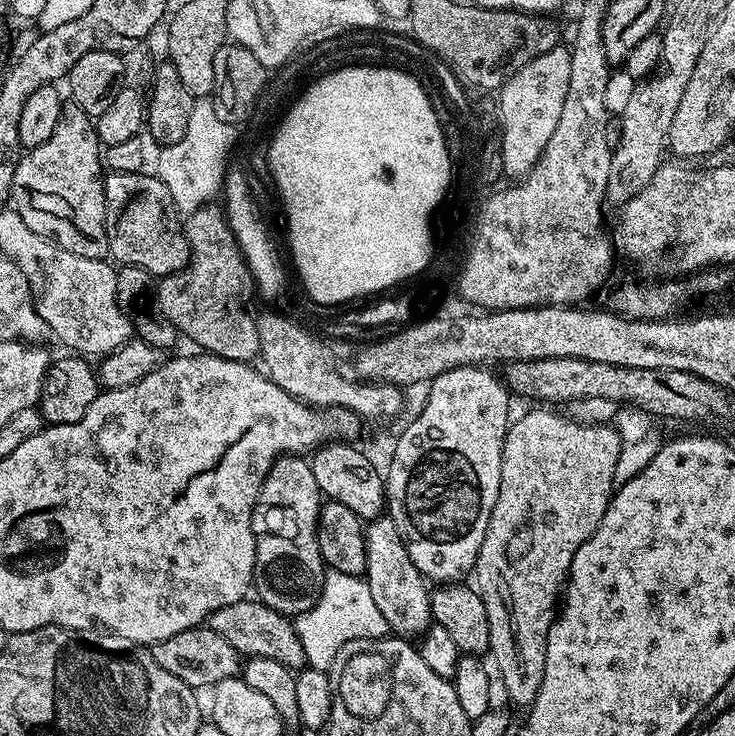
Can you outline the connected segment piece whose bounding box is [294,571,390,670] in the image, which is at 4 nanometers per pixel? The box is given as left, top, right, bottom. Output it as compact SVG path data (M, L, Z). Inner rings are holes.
M329 571L324 578L320 598L309 612L295 617L294 625L302 650L308 659L307 667L331 669L338 650L351 640L371 640L389 635L386 618L378 611L377 604L370 594L370 586L363 576L351 576Z

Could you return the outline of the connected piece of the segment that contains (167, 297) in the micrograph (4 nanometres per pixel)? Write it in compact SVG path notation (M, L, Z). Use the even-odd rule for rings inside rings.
M209 202L204 204L198 210L194 210L193 212L187 213L186 219L183 221L184 225L184 233L186 234L186 238L188 239L189 244L196 246L193 247L192 256L188 260L188 265L182 269L180 272L175 272L172 276L165 276L163 279L159 281L160 284L155 285L154 288L154 304L158 309L159 315L163 316L165 320L169 320L172 323L177 333L181 337L184 336L188 340L193 340L194 343L197 344L197 349L203 350L205 353L221 356L222 358L226 358L227 360L233 360L234 362L242 362L243 364L247 364L249 362L255 361L260 354L260 343L258 342L258 326L256 325L256 316L254 312L251 312L248 309L248 288L250 292L250 285L252 284L252 273L248 270L248 263L244 260L244 255L240 252L240 248L236 243L236 235L232 233L232 227L228 225L228 221L226 219L226 213L221 207L219 203Z

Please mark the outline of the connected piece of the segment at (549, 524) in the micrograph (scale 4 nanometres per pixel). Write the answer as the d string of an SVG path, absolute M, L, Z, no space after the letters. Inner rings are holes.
M532 406L532 409L509 427L504 439L504 453L502 454L502 478L500 479L500 489L498 490L498 502L494 502L494 510L490 514L490 522L486 530L486 538L482 538L482 546L478 550L476 567L474 569L474 587L480 593L482 602L486 602L486 618L490 621L490 646L488 652L492 656L491 663L496 663L495 671L498 673L498 680L504 683L504 688L508 691L508 696L516 704L531 705L538 690L542 686L542 674L544 673L544 663L546 662L546 642L548 641L548 631L552 625L554 617L558 612L558 601L562 596L562 589L568 579L568 572L574 562L574 554L578 546L582 546L584 540L588 540L598 530L598 522L602 522L602 514L606 514L606 506L612 500L612 494L617 487L614 478L614 470L618 466L618 454L620 453L620 434L615 427L604 424L579 424L576 420L567 420L563 416L563 411L553 410L548 406Z

